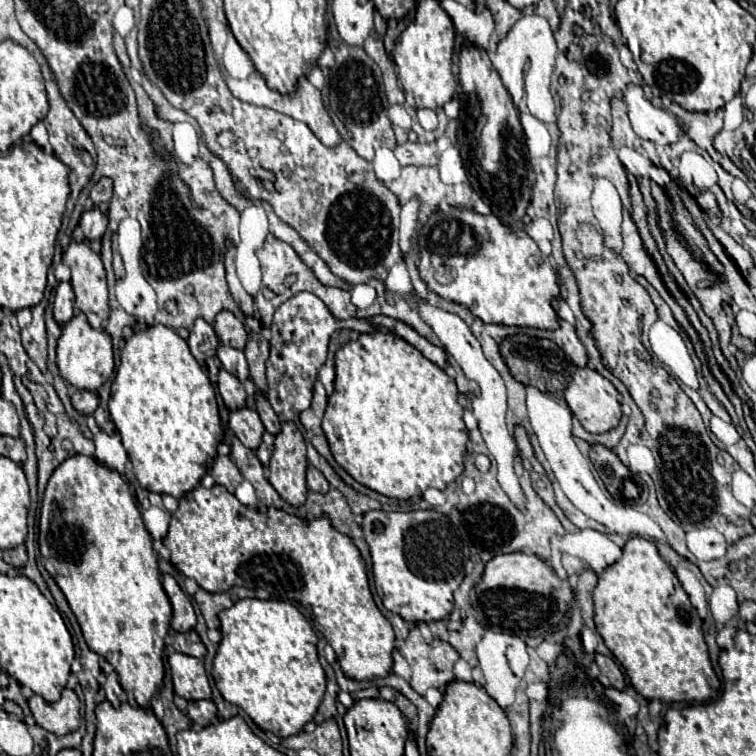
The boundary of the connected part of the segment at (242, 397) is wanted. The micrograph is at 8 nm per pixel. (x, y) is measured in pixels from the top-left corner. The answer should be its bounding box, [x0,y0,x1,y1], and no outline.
[218,369,246,411]

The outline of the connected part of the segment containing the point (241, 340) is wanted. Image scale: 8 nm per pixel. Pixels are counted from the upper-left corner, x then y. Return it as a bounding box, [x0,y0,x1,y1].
[214,311,248,349]

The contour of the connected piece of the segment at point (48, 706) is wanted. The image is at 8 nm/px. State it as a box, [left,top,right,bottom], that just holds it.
[28,689,80,735]

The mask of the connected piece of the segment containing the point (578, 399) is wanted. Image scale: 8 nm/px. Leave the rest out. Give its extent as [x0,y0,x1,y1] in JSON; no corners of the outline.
[564,367,622,433]

